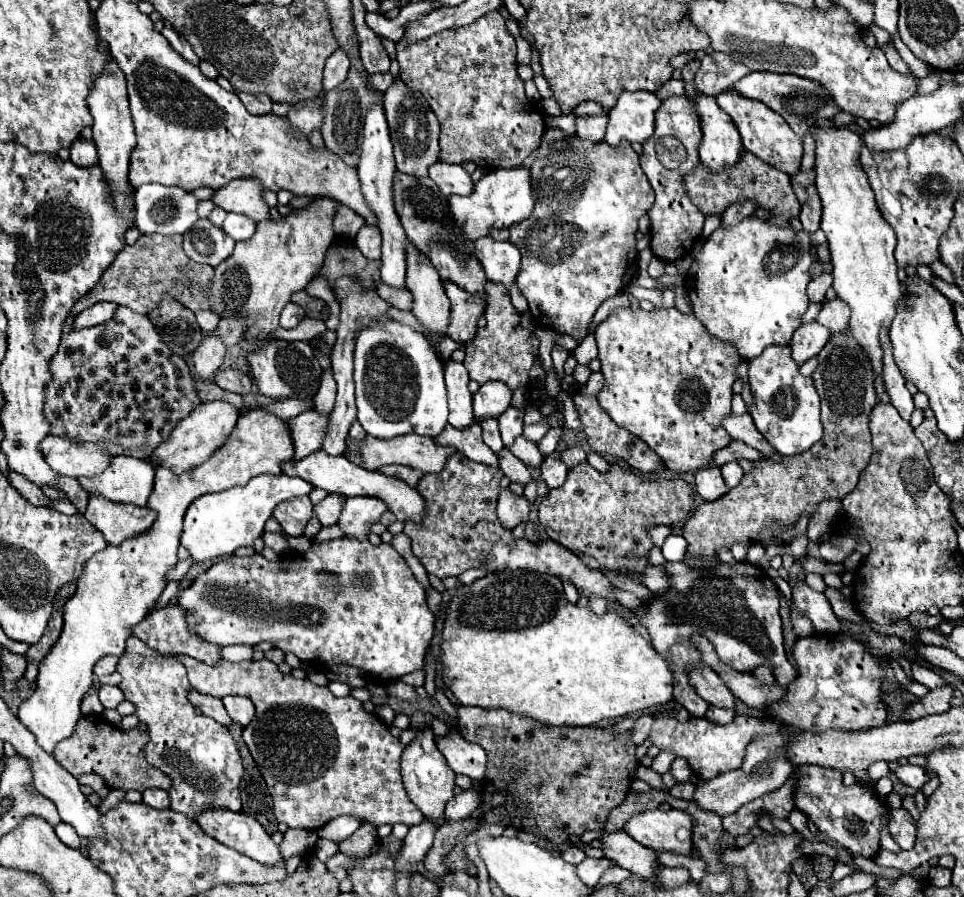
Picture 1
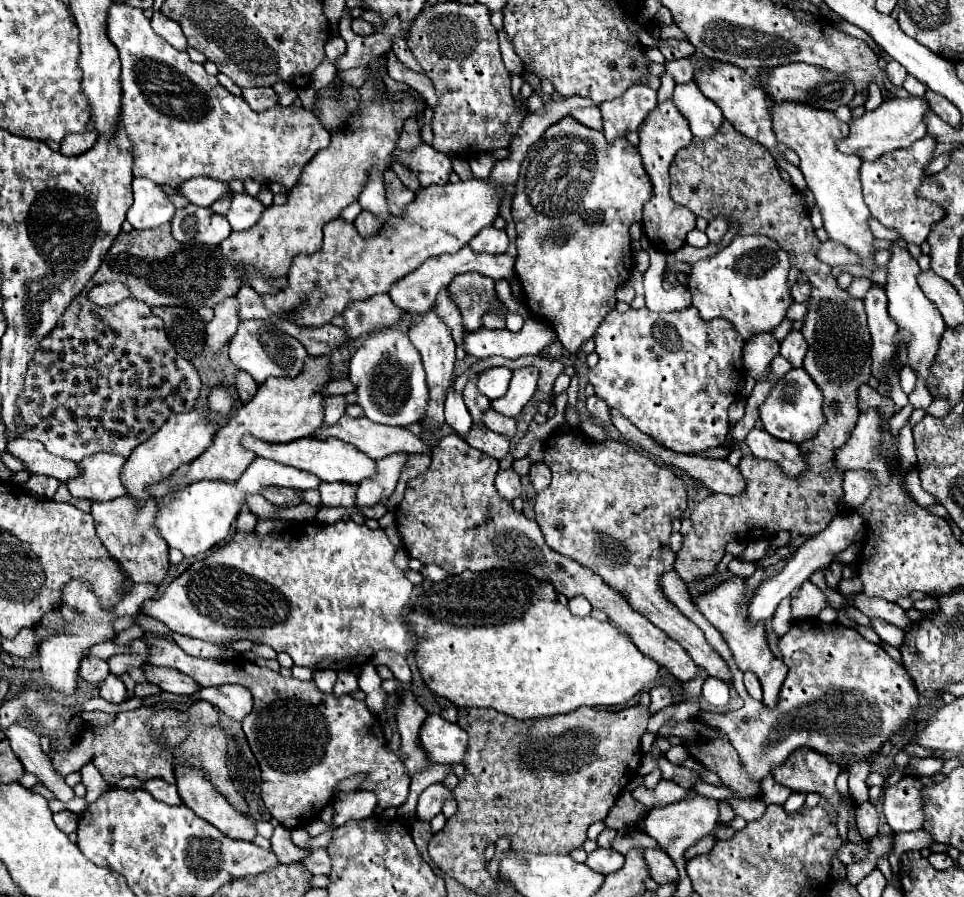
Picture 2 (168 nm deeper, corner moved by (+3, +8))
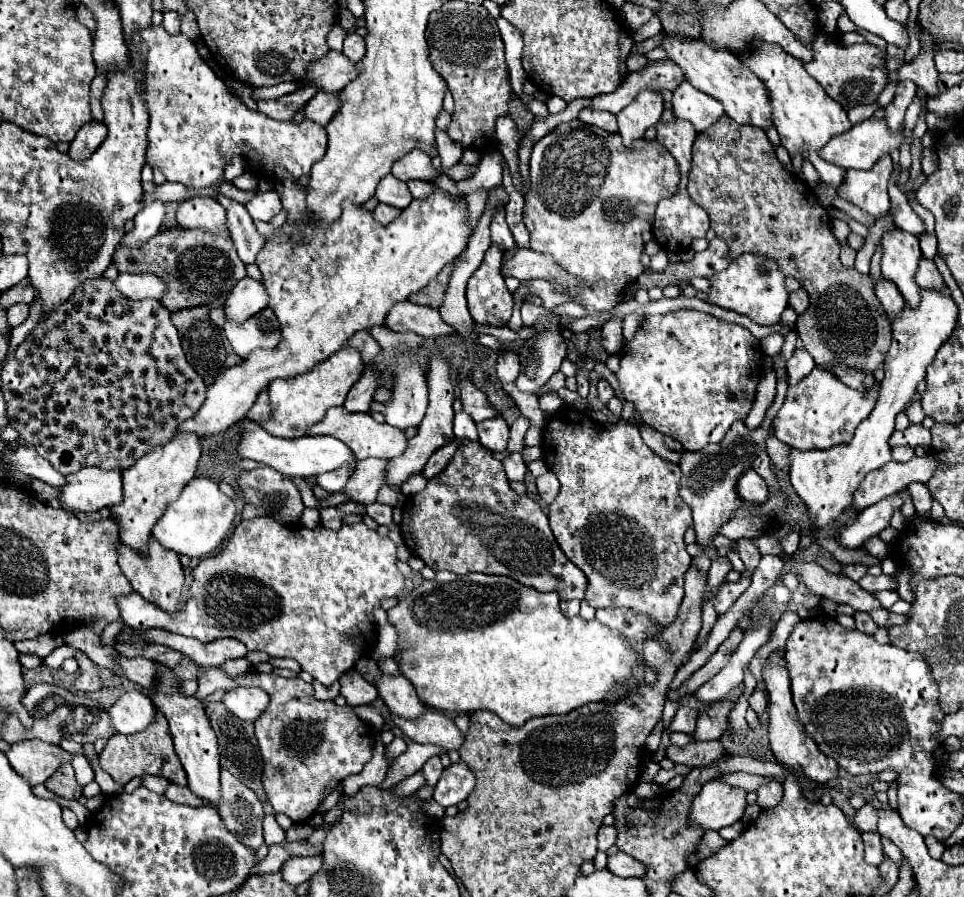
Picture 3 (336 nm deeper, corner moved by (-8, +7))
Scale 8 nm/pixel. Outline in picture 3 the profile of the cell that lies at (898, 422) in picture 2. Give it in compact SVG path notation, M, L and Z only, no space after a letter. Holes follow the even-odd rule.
M895 446L893 448L893 460L897 462L909 462L915 456L915 450L909 446Z

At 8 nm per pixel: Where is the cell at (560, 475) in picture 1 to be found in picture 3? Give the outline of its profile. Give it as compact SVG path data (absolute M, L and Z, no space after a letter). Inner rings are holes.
M551 470L537 478L537 490L539 490L539 496L541 496L547 504L551 504L551 502L557 498L559 486L561 486L561 484L559 484L557 476L555 476Z

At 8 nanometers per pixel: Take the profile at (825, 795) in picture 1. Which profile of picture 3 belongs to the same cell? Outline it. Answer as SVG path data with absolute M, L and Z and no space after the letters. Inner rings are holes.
M767 658L763 662L763 682L767 686L769 692L769 742L771 742L771 750L777 758L779 764L787 766L789 770L801 768L801 772L815 782L831 782L835 780L839 774L839 766L831 756L825 756L823 752L819 752L817 744L805 734L803 724L797 718L797 710L793 706L791 700L791 680L789 680L789 670L779 666L775 660Z

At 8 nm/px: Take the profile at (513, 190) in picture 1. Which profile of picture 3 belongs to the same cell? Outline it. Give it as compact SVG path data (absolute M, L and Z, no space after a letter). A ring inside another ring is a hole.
M281 166L275 168L275 175L279 178L275 188L281 196L283 208L289 212L283 232L287 232L291 224L303 224L303 228L307 228L307 240L309 240L307 244L299 244L299 248L291 248L287 236L279 236L279 240L267 240L257 256L257 266L263 274L263 286L269 294L269 308L275 312L283 328L283 344L273 350L251 352L247 360L243 360L237 366L227 368L215 378L215 382L207 388L207 400L203 402L199 414L195 414L191 420L185 420L179 426L179 430L195 432L201 438L207 434L225 432L231 424L241 422L245 414L251 410L257 398L257 392L267 388L271 380L303 374L311 366L319 364L321 360L341 350L347 338L351 338L355 332L367 330L373 324L383 324L387 316L387 308L391 308L391 304L395 302L407 300L413 292L419 292L421 288L425 288L443 270L445 264L453 262L465 250L473 234L469 226L467 202L451 198L441 188L435 188L429 198L413 200L387 226L375 224L371 212L347 202L343 204L343 214L339 222L329 224L327 228L315 228L315 224L305 222L307 220L307 212L303 212L305 188L297 186L297 182L291 180L291 176L287 176Z

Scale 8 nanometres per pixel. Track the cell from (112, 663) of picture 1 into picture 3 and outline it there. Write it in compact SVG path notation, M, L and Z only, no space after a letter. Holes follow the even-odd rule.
M79 654L77 656L77 662L79 662L79 668L81 668L81 674L73 682L75 690L81 690L81 692L101 690L103 688L103 676L101 676L99 666L95 662L91 662L85 654Z

